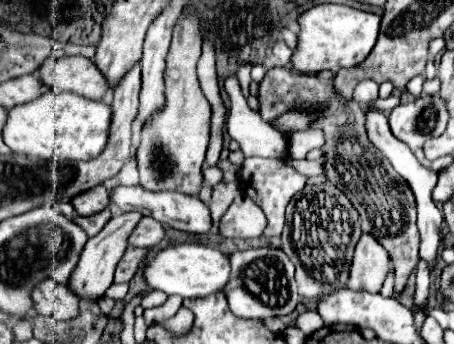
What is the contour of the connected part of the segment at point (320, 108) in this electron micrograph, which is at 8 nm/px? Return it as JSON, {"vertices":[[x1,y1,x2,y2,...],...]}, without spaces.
{"vertices":[[272,68,260,82,260,116,270,122,284,114,288,108,300,108,302,112,318,112,318,118,310,128,320,128,324,132,324,176,328,182,336,184,352,202,360,214,362,232,372,234,390,254,394,266,394,296,400,296,410,274,418,266,418,244,420,234,416,228,416,200,406,184,368,142,364,132,364,110,352,98,344,100,330,82,316,76,300,76,286,68]]}

